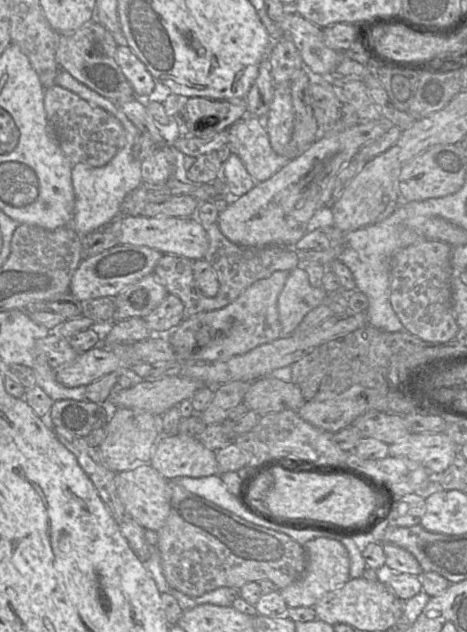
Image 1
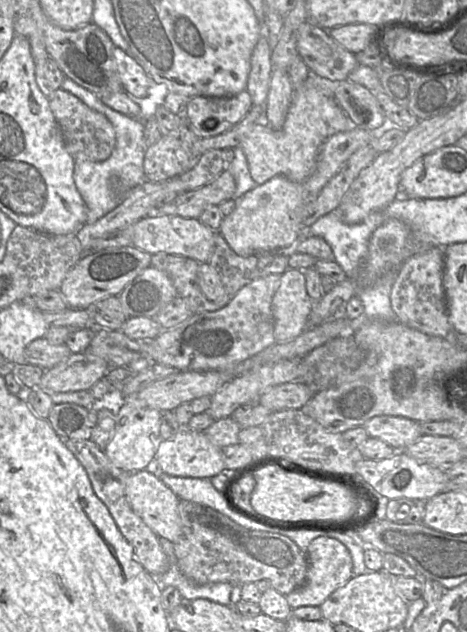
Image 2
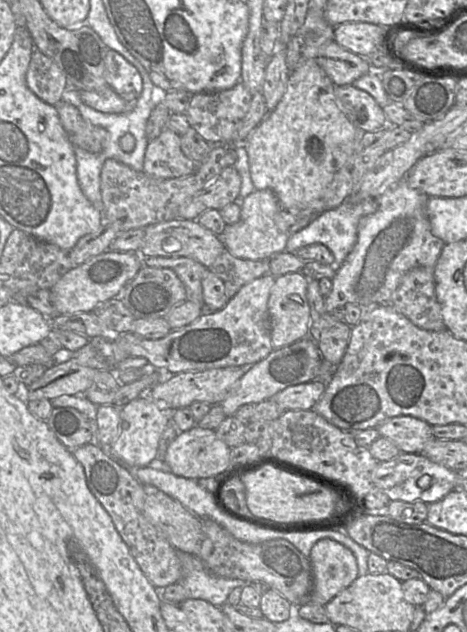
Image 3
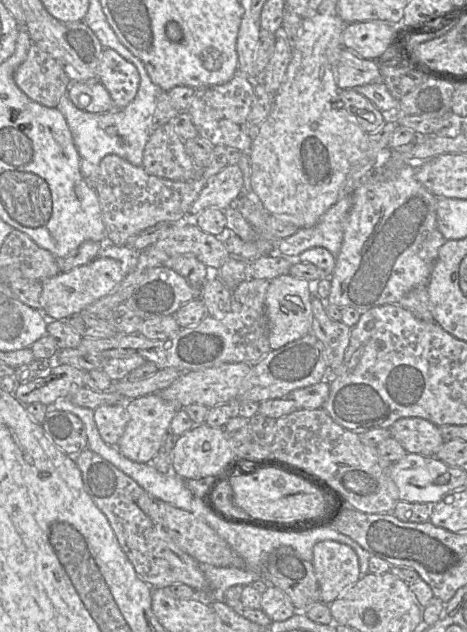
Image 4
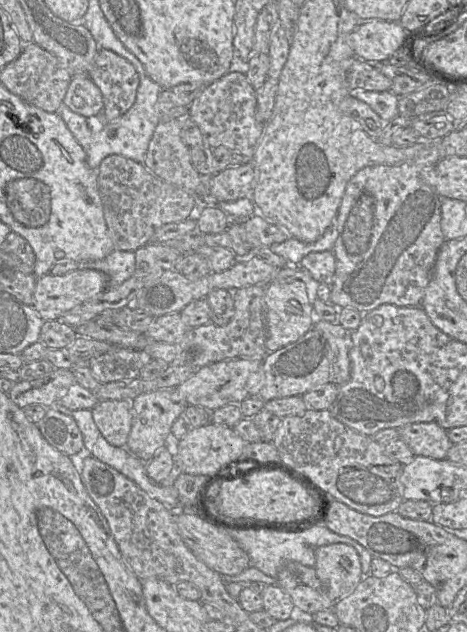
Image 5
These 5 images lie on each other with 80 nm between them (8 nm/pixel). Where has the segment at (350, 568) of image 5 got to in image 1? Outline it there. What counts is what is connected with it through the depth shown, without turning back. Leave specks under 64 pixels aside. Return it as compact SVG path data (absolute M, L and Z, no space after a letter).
M318 537L303 546L307 555L307 567L300 579L278 590L288 607L313 607L329 592L343 586L350 578L350 558L344 545L336 539Z

